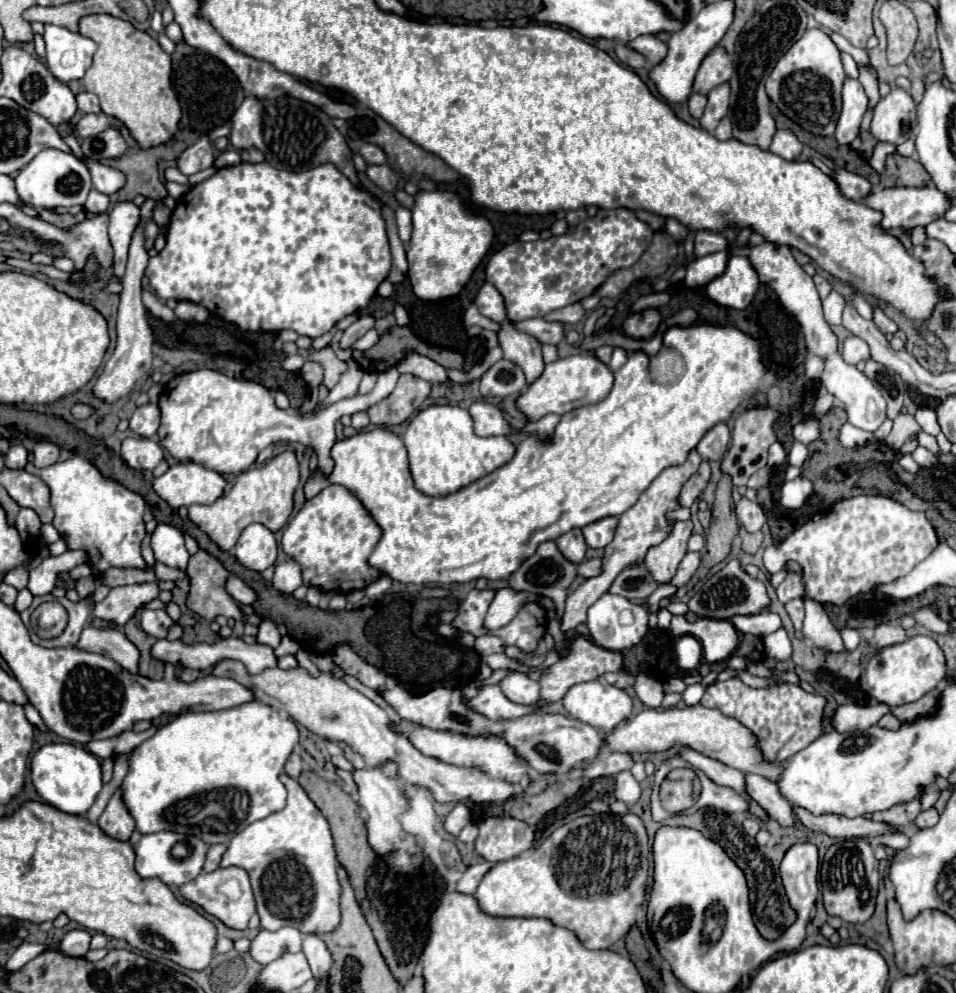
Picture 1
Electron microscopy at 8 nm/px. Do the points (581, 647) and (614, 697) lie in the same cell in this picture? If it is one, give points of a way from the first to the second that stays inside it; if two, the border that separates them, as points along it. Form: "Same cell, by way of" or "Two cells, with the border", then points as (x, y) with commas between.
Two cells, with the border (560, 703), (566, 692), (574, 684), (601, 679)

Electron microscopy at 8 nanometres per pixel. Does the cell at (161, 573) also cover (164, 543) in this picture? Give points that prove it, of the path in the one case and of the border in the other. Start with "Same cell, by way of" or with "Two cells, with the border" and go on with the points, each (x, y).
Two cells, with the border (155, 561), (161, 562), (166, 566), (171, 566), (172, 568), (177, 568), (178, 570), (185, 571)

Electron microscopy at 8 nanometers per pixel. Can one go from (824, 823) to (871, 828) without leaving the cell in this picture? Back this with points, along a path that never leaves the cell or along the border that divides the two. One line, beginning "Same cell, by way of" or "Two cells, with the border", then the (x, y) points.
Same cell, by way of (847, 829)

